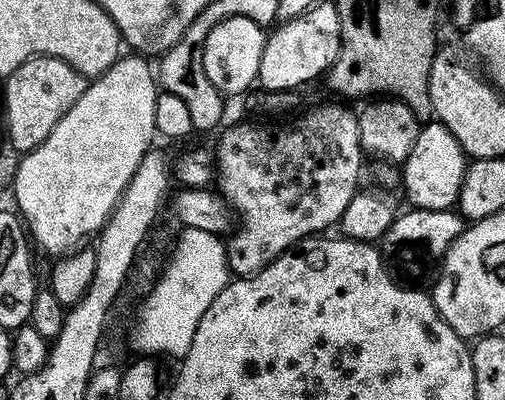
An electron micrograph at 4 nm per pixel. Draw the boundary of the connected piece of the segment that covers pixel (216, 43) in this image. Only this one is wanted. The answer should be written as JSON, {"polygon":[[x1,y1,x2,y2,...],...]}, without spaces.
{"polygon":[[232,16,223,18,209,29,205,41,201,45,201,66,209,82,217,89,218,94,240,98,254,88,259,75,259,63,263,59,266,30,260,25,255,25,249,18]]}

